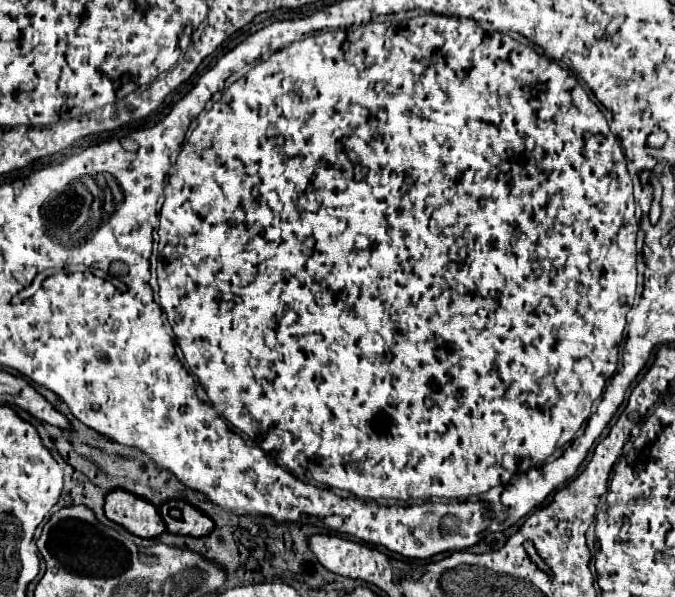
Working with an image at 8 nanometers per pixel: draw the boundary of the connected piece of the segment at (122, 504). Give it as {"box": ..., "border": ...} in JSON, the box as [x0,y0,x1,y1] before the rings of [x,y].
{"box":[104,488,166,538],"border":[[[122,488],[108,492],[104,512],[112,522],[124,526],[128,532],[142,538],[154,538],[166,530],[158,508]]]}

